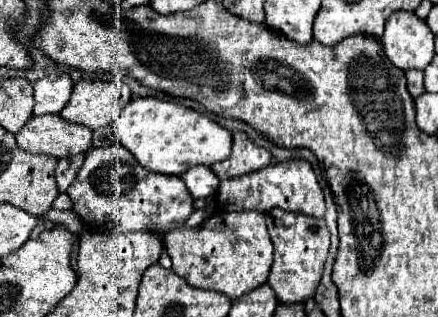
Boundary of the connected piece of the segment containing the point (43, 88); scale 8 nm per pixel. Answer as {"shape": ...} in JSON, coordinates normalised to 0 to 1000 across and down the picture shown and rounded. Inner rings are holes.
{"shape":[[[114,233],[78,259],[78,366],[132,360],[151,334],[164,271],[155,233]]]}

